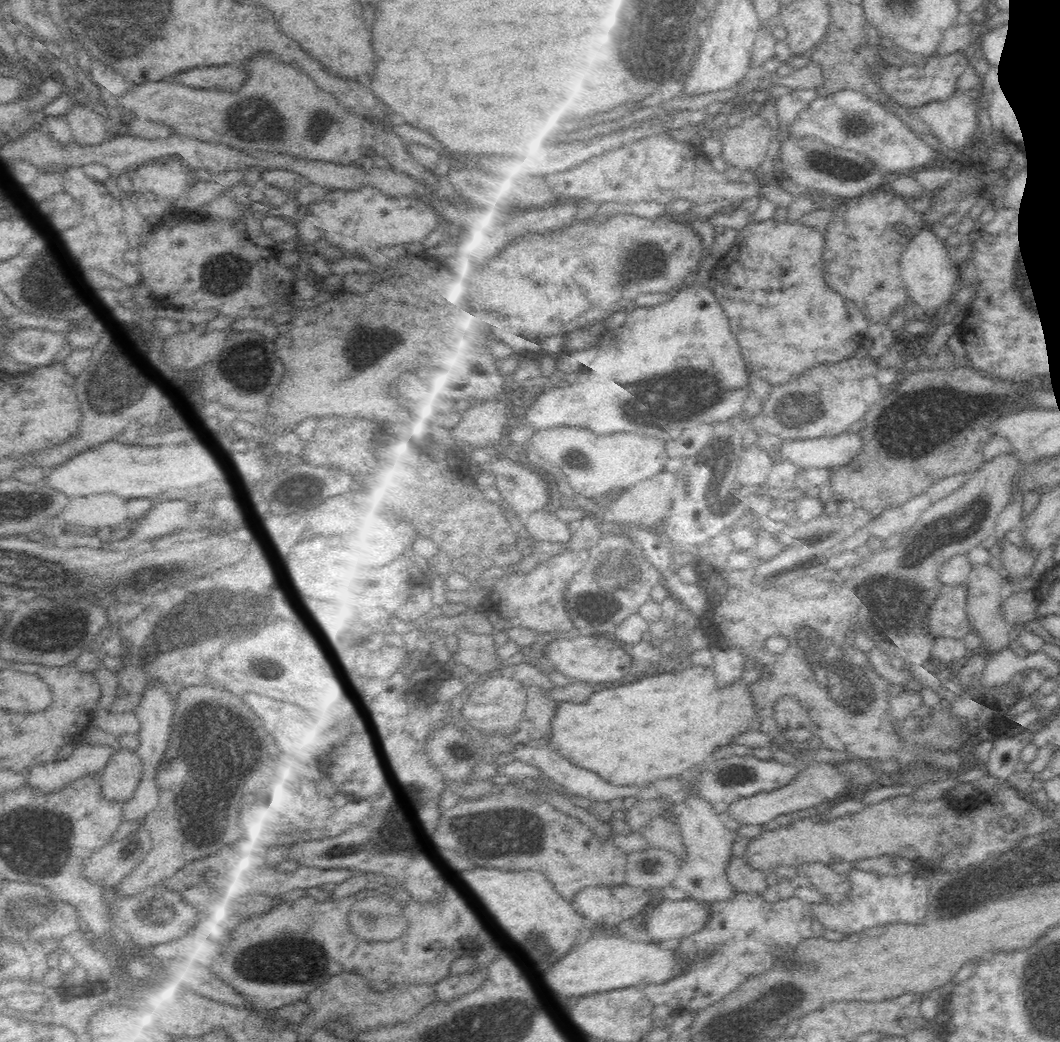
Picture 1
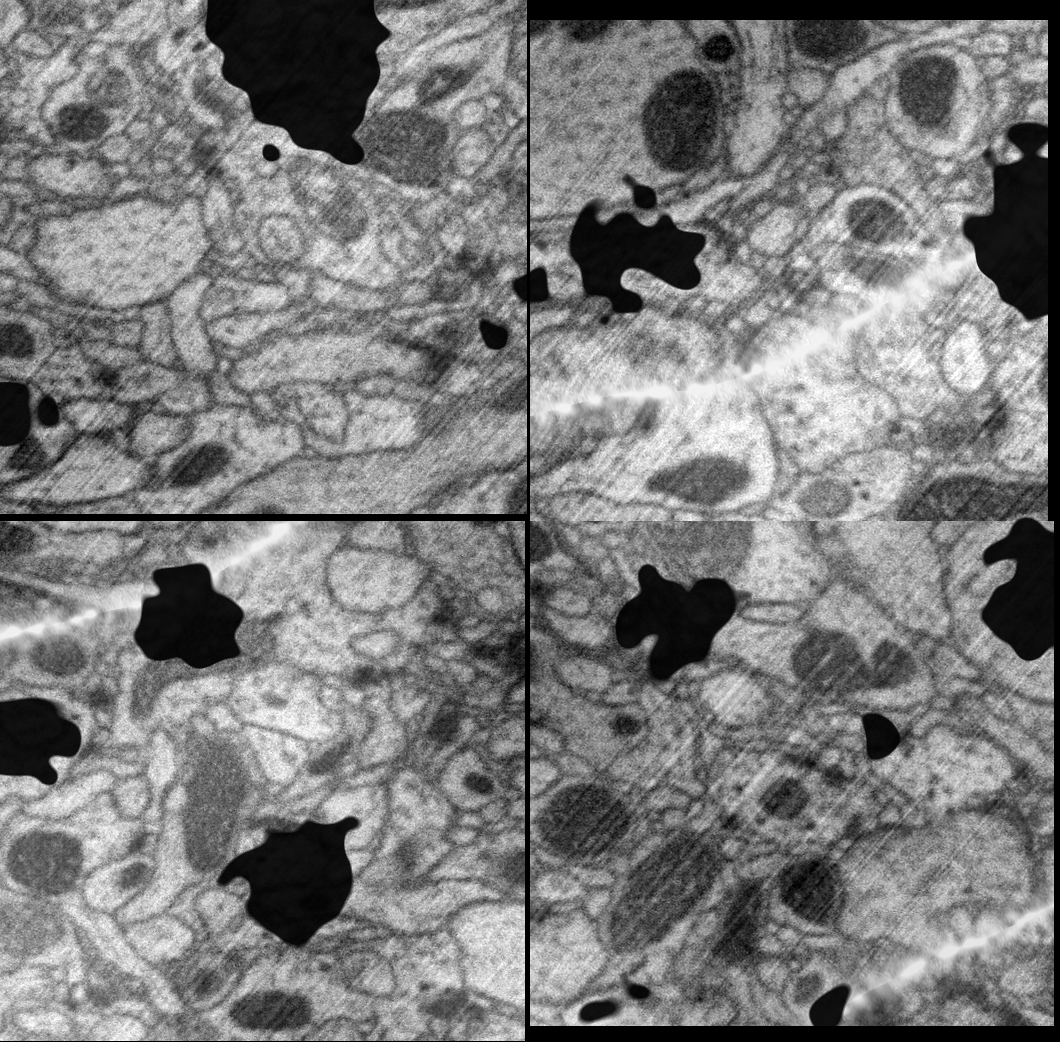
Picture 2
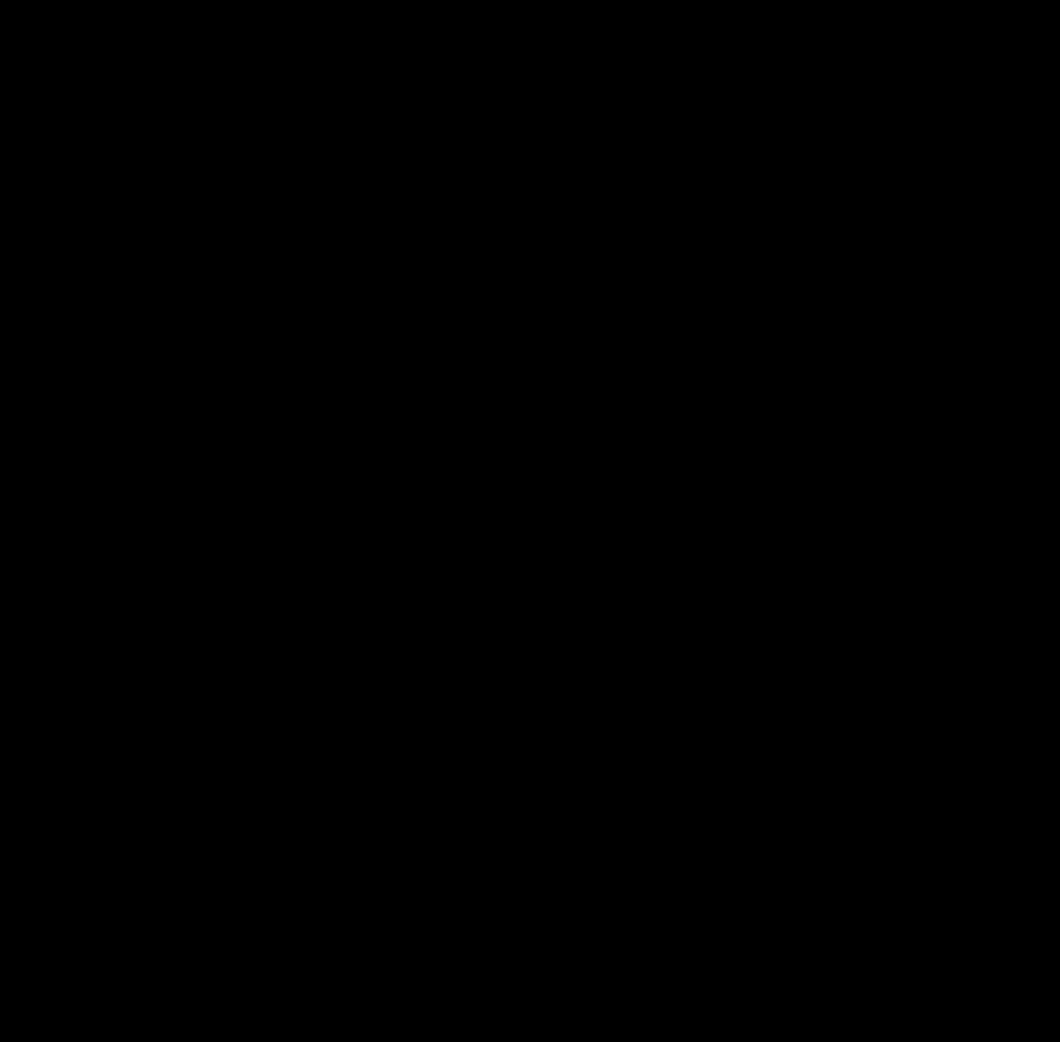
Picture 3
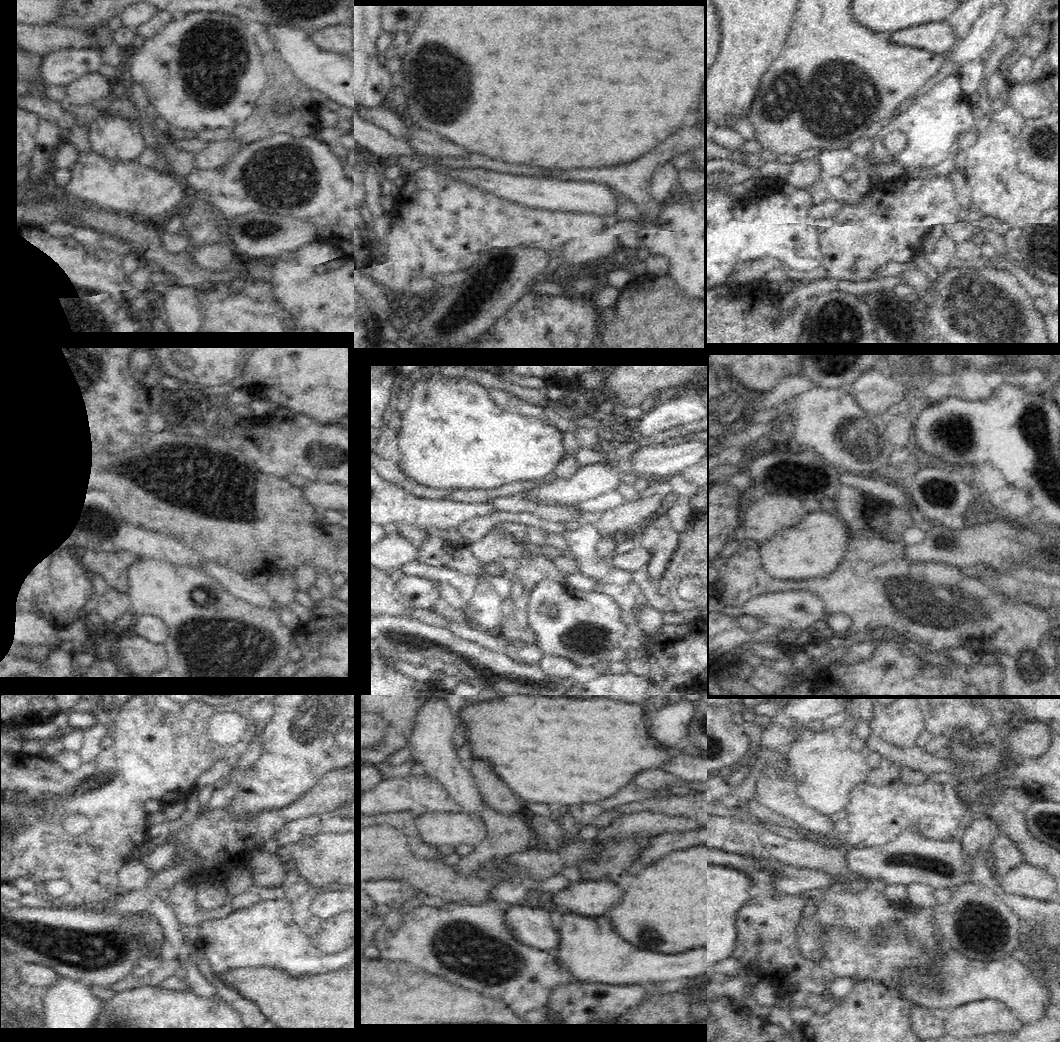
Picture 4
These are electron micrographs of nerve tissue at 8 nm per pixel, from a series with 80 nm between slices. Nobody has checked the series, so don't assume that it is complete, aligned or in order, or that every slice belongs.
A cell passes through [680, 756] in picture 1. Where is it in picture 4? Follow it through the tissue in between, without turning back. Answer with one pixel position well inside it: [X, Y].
[550, 749]

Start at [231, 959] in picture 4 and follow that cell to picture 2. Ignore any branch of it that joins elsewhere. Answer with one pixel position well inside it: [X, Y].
[378, 422]

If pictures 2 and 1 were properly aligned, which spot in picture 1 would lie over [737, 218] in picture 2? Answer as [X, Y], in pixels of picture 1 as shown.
[712, 126]

